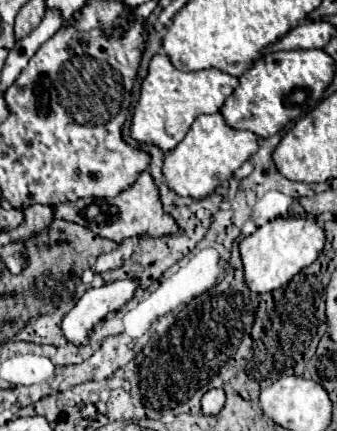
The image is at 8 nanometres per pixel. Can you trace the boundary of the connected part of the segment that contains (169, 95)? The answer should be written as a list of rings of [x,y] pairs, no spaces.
[[[165,53],[151,59],[149,73],[141,85],[141,97],[133,113],[131,137],[137,143],[153,143],[163,151],[175,149],[187,135],[193,121],[203,113],[219,113],[225,99],[237,89],[239,79],[219,69],[203,69],[185,73],[177,69]]]

